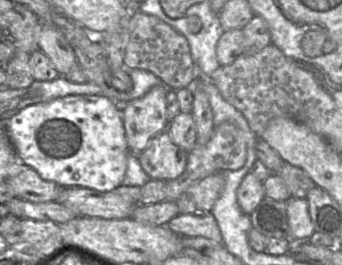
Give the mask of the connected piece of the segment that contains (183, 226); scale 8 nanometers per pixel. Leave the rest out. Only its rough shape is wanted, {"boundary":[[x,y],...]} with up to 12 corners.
{"boundary":[[211,212],[179,214],[166,227],[183,237],[223,242]]}

